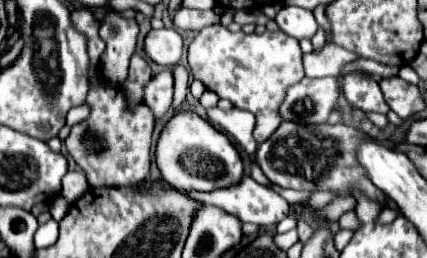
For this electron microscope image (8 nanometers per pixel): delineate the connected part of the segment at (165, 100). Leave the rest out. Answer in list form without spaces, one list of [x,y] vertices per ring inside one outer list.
[[[169,69],[155,75],[145,87],[145,105],[151,107],[155,117],[167,113],[173,101],[173,73]]]

